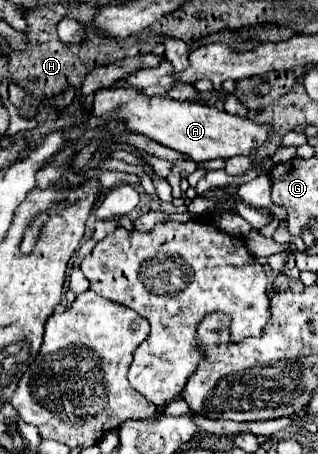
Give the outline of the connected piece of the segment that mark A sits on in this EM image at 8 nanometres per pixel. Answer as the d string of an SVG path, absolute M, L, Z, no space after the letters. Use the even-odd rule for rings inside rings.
M110 87L96 91L92 113L98 117L114 115L118 119L124 119L126 125L164 147L170 147L178 153L184 153L186 157L194 161L210 161L210 159L230 159L236 155L248 155L254 149L258 149L262 143L268 141L272 135L272 125L268 123L256 123L250 117L232 115L218 107L208 107L202 103L180 103L170 97L144 97L142 93L136 93L136 89L128 87Z

